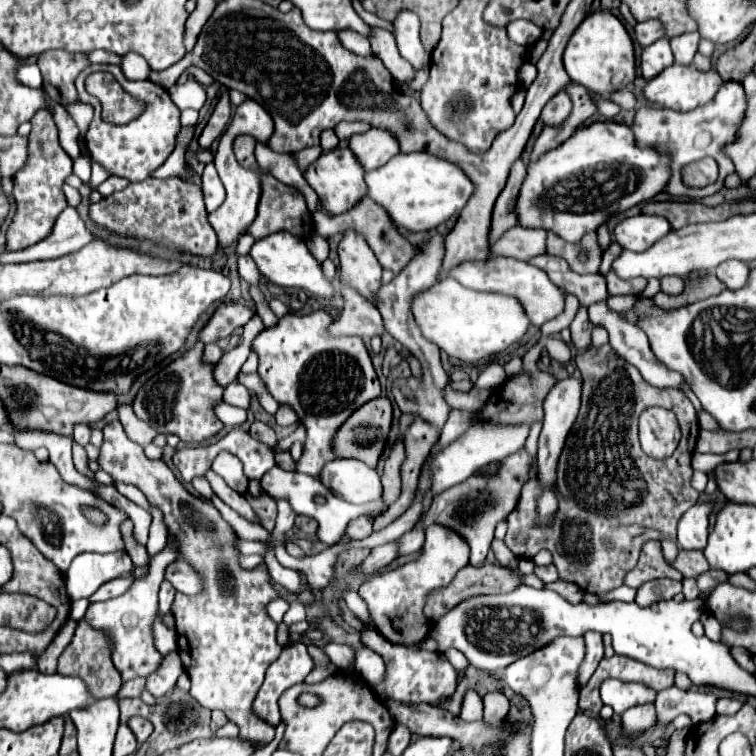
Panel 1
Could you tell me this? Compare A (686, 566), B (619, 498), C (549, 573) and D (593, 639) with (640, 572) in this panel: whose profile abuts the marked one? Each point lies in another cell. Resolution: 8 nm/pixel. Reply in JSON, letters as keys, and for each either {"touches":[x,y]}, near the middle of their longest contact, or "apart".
{"A":{"touches":[674,568]},"B":{"touches":[638,556]},"C":"apart","D":"apart"}

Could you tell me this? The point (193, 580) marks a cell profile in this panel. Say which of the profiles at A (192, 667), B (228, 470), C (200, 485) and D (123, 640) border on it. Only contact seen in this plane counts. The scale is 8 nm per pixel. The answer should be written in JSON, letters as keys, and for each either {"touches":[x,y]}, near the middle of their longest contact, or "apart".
{"A":{"touches":[198,573]},"B":"apart","C":"apart","D":{"touches":[169,565]}}

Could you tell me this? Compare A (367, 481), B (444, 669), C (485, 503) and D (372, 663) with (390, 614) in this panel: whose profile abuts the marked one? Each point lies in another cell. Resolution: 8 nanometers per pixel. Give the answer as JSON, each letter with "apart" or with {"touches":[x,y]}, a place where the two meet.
{"A":"apart","B":{"touches":[391,641]},"C":{"touches":[454,533]},"D":"apart"}

